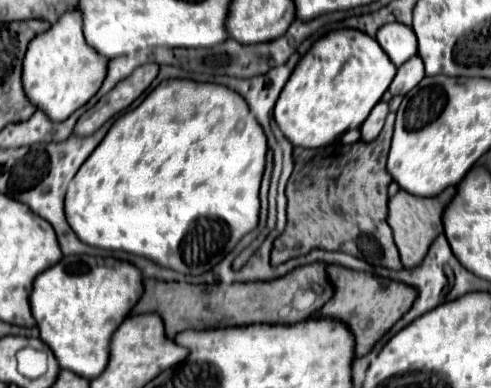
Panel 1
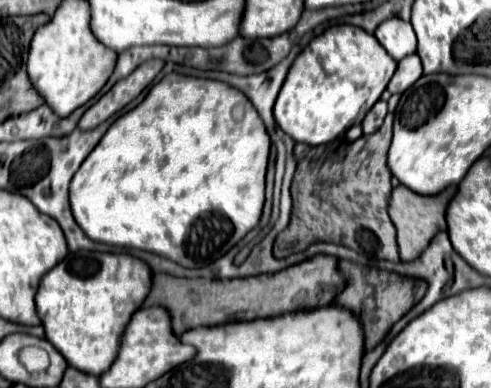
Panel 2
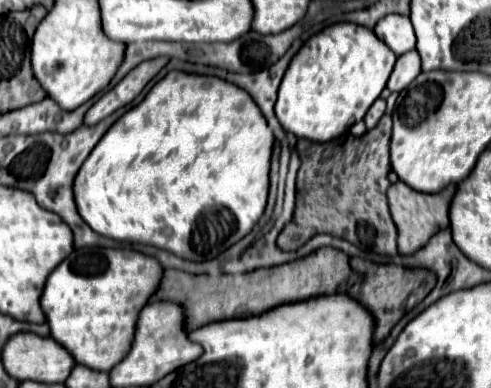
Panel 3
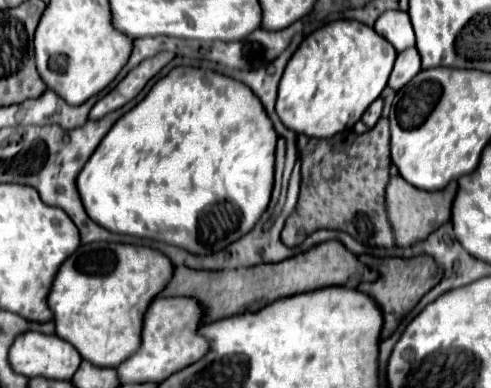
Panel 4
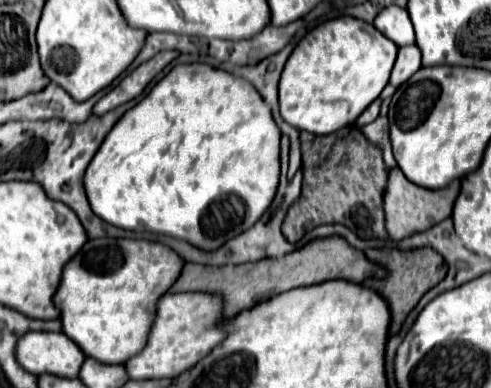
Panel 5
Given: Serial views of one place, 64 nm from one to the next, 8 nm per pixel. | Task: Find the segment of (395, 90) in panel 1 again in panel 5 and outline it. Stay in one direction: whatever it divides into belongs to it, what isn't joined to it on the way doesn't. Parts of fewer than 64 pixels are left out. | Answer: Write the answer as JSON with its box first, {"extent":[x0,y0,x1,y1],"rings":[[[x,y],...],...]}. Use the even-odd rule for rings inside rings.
{"extent":[390,46,420,88],"rings":[[[416,46],[400,48],[394,70],[392,70],[392,76],[390,76],[390,84],[394,88],[398,88],[400,84],[404,84],[418,70],[420,70],[420,50]]]}

